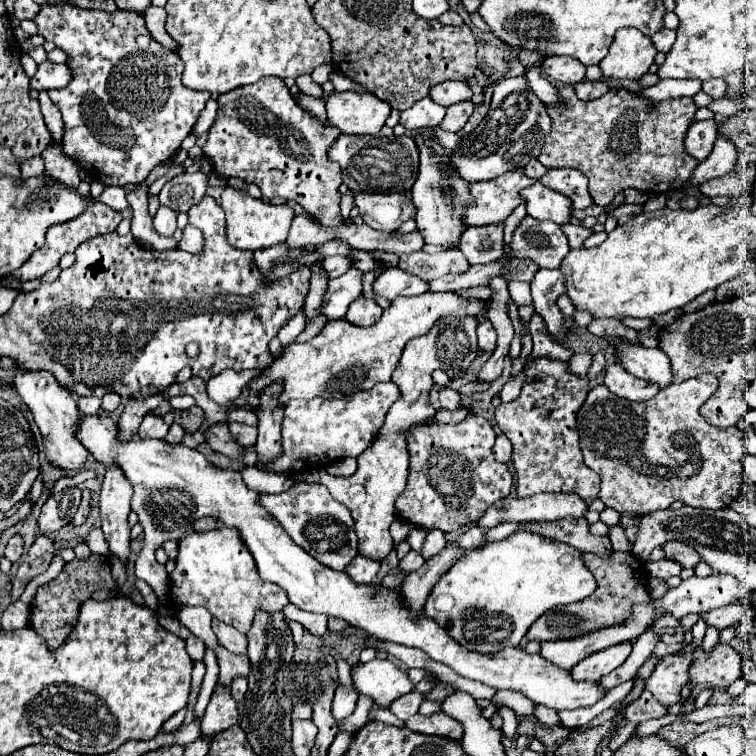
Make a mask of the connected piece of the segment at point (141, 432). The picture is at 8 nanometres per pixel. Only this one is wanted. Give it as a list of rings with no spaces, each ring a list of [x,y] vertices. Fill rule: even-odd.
[[[146,414],[140,428],[138,428],[138,436],[142,438],[158,438],[162,440],[168,432],[168,426],[164,424],[162,416],[154,416],[154,414]]]

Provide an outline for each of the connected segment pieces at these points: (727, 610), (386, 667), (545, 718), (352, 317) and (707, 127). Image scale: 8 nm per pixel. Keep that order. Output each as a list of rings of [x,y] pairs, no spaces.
[[[730,604],[730,606],[718,608],[718,610],[710,610],[702,618],[708,622],[708,626],[714,626],[718,630],[724,630],[726,626],[736,624],[742,618],[742,612],[744,612],[744,608],[740,604]]]
[[[372,660],[366,664],[358,662],[352,668],[352,682],[360,694],[374,698],[374,702],[382,708],[388,708],[392,700],[412,692],[414,688],[408,674],[390,660]]]
[[[536,704],[536,718],[546,724],[546,726],[552,726],[552,724],[558,724],[558,716],[556,716],[556,710],[550,710],[550,708],[542,708]]]
[[[364,296],[356,298],[346,312],[346,320],[356,326],[370,326],[370,324],[378,322],[380,316],[382,316],[380,304],[376,300],[364,298]]]
[[[714,118],[694,122],[686,134],[686,142],[684,142],[686,152],[702,162],[710,154],[716,138],[718,138],[718,122]]]

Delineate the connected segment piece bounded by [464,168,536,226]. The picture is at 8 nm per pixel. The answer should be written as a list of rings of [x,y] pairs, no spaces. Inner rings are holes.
[[[524,168],[514,172],[506,172],[494,180],[470,184],[470,192],[474,196],[474,206],[468,208],[464,222],[470,226],[482,224],[498,224],[504,222],[512,210],[522,204],[520,190],[536,182],[524,174]]]

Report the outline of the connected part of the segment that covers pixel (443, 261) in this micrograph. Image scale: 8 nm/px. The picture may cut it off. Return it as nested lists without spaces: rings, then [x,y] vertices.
[[[456,248],[456,250],[446,250],[440,254],[426,254],[422,250],[410,252],[406,256],[400,256],[398,266],[422,280],[434,280],[448,272],[454,272],[454,274],[464,272],[470,264],[462,256],[462,252]]]

